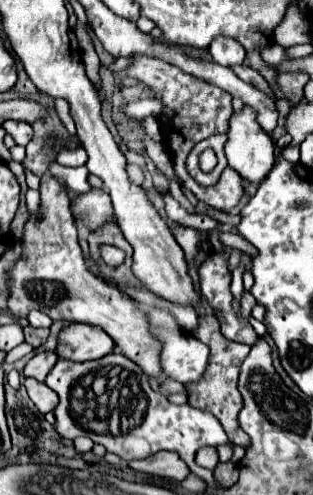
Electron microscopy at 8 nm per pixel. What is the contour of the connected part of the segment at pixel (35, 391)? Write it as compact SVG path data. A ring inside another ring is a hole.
M26 378L24 382L26 390L28 390L28 396L30 400L36 404L36 408L42 412L42 414L48 414L56 408L58 404L58 396L54 394L54 390L50 390L46 384L38 382L38 380L32 380L32 378Z

